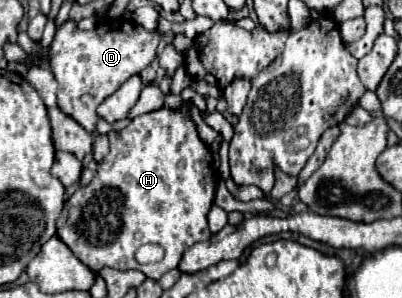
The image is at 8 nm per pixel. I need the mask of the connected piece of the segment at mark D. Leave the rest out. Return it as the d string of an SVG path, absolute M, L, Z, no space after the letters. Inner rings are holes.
M130 18L100 22L94 30L78 30L74 20L66 20L50 46L50 70L58 82L58 108L74 118L86 132L96 130L96 108L114 94L130 76L140 74L154 58L160 36L148 32Z

